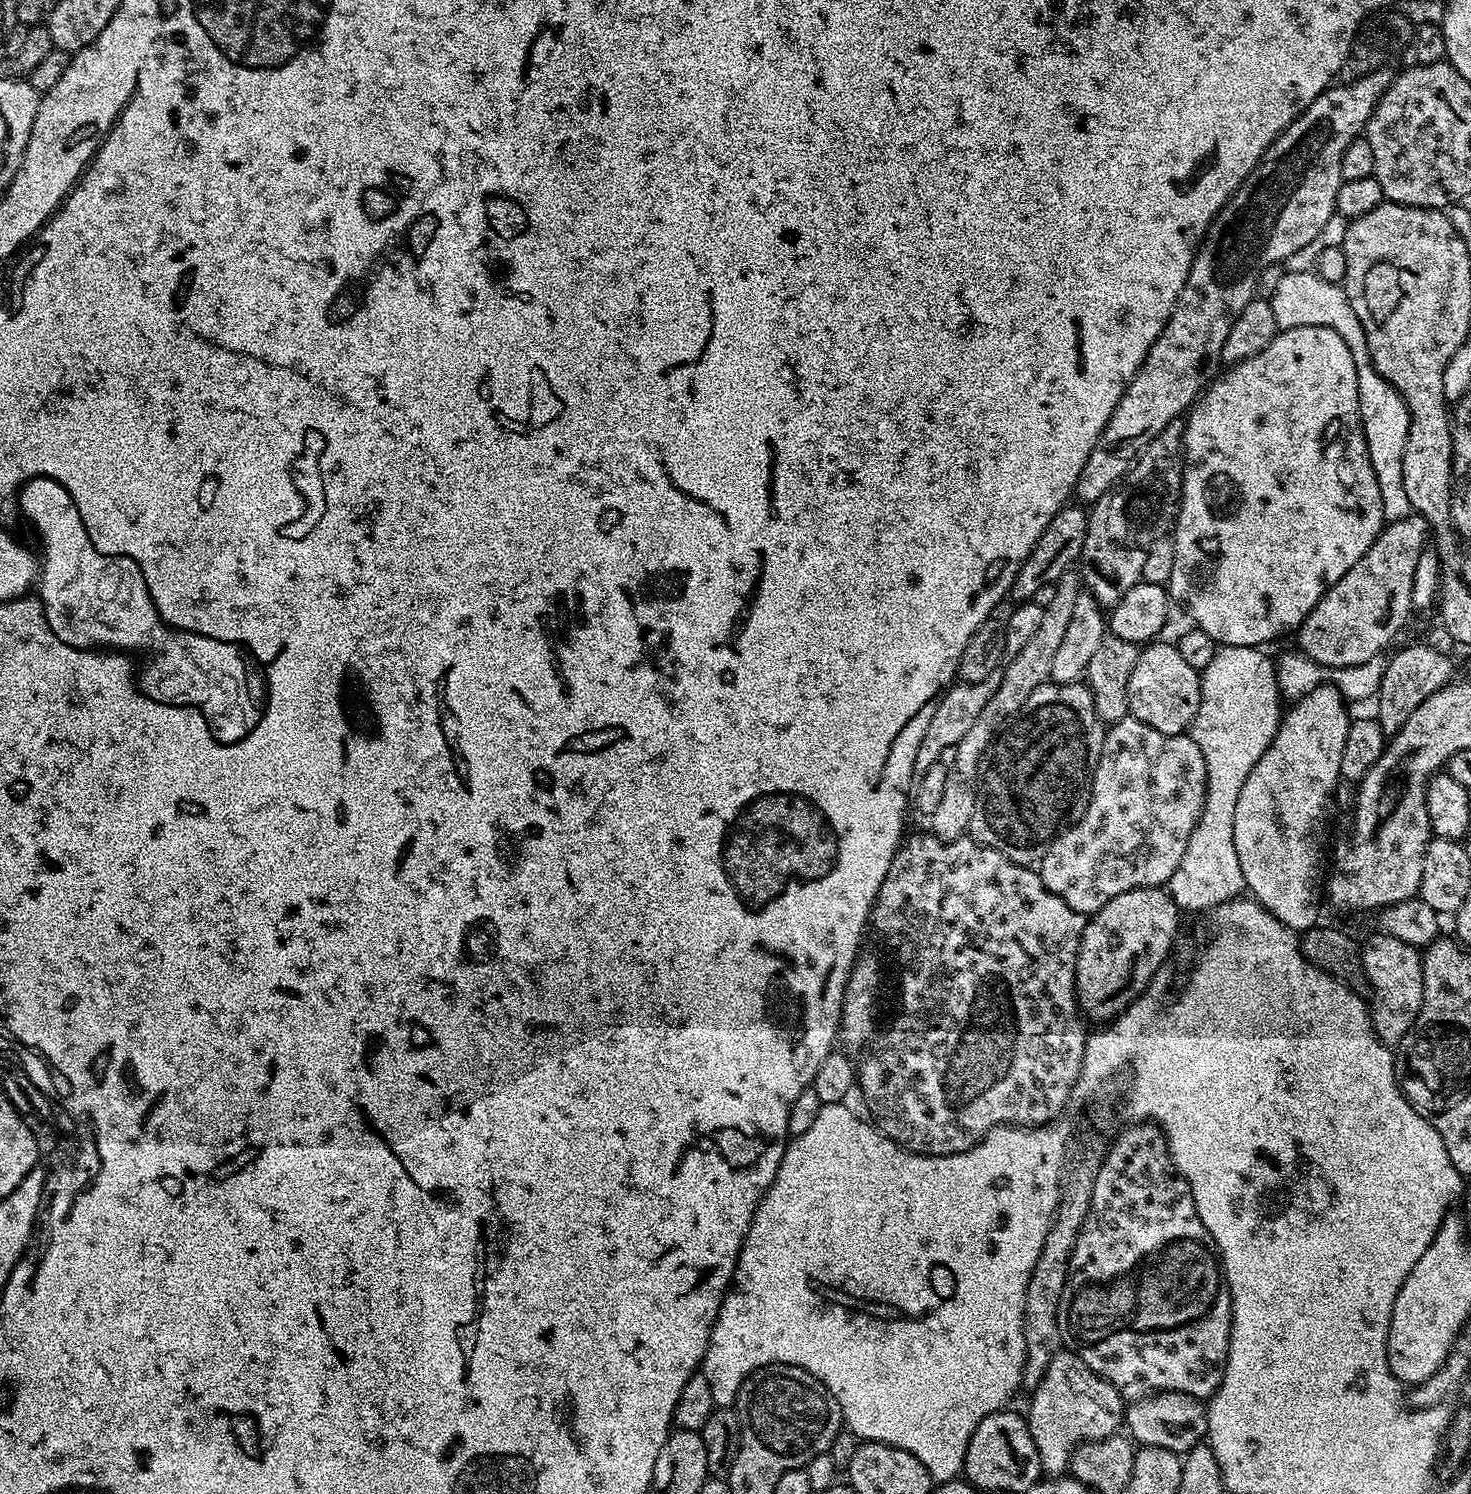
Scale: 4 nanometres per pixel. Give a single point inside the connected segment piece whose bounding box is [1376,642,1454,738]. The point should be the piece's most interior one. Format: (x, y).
(1415, 672)

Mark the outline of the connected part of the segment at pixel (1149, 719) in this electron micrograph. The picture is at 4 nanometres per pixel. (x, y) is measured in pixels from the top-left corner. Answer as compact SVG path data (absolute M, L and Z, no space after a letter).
M1152 642L1141 651L1128 683L1131 719L1162 734L1185 735L1191 729L1200 705L1200 672L1182 658L1175 643Z

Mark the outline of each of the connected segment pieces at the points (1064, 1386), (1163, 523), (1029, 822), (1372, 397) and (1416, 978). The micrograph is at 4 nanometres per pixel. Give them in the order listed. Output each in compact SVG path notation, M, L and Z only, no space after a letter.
M1057 1352L1031 1396L1032 1405L1026 1411L1029 1432L1037 1446L1043 1471L1052 1478L1069 1471L1072 1451L1078 1444L1117 1435L1126 1420L1126 1401L1120 1391L1109 1380L1103 1380L1090 1370L1075 1352Z
M1175 423L1166 425L1139 453L1138 459L1129 467L1123 481L1101 500L1091 505L1088 518L1088 533L1084 548L1080 552L1078 572L1082 584L1100 603L1100 607L1111 610L1130 586L1141 583L1142 566L1146 554L1158 536L1168 536L1176 523L1182 487L1182 432Z
M1045 682L1040 684L1038 690L1034 690L1034 694L1030 694L1030 698L1026 698L1026 702L1022 702L1019 710L996 729L992 741L988 744L988 749L984 751L984 758L980 762L980 774L976 781L974 814L970 814L970 822L966 829L967 835L971 839L977 840L982 846L998 850L1016 864L1032 866L1039 862L1046 854L1048 847L1056 841L1056 837L1061 832L1066 831L1067 828L1072 827L1073 824L1077 824L1082 818L1082 814L1092 797L1092 775L1096 773L1096 767L1100 761L1105 731L1106 725L1104 721L1098 718L1098 714L1094 710L1094 698L1090 694L1087 683L1057 684Z
M1313 271L1304 273L1283 273L1283 277L1277 282L1270 303L1273 308L1276 325L1279 329L1297 328L1304 325L1326 326L1340 334L1346 346L1350 347L1350 354L1355 362L1358 374L1359 412L1364 420L1364 437L1368 443L1370 462L1374 466L1374 474L1378 478L1378 494L1382 498L1382 514L1385 521L1401 520L1412 512L1410 498L1406 498L1406 490L1402 490L1402 450L1406 450L1406 434L1408 433L1408 407L1405 406L1402 397L1396 393L1394 386L1390 386L1379 374L1371 363L1369 344L1366 342L1365 328L1358 316L1354 313L1349 299L1346 298L1343 287L1322 279Z
M1376 934L1376 937L1368 945L1366 943L1363 945L1362 955L1366 978L1372 987L1372 995L1370 997L1372 1028L1376 1032L1376 1037L1384 1044L1398 1046L1402 1042L1404 1035L1414 1026L1414 1022L1418 1018L1419 1008L1422 1006L1421 953L1406 942L1398 942L1398 938Z

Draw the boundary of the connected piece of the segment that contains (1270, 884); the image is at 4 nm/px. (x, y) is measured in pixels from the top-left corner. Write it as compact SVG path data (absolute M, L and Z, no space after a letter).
M1328 682L1301 696L1291 707L1281 715L1280 728L1266 754L1258 758L1242 786L1242 794L1238 794L1238 806L1234 806L1234 850L1238 850L1247 891L1256 903L1293 932L1303 934L1318 924L1316 887L1322 884L1320 867L1324 864L1324 839L1328 836L1328 807L1333 807L1336 785L1342 780L1339 767L1350 715L1344 695Z

